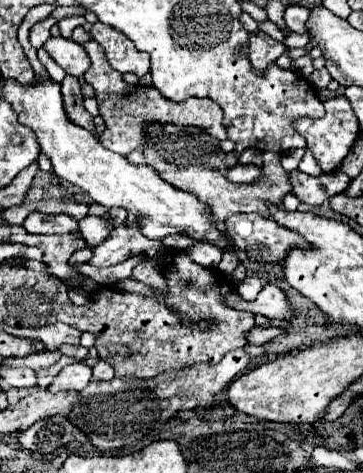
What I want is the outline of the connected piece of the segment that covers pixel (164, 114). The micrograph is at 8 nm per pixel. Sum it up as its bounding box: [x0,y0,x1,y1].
[83,40,227,156]

